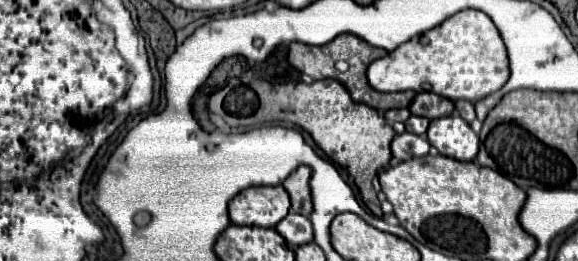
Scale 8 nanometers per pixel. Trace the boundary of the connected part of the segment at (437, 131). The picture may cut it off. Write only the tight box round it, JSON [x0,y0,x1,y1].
[428,113,480,161]

